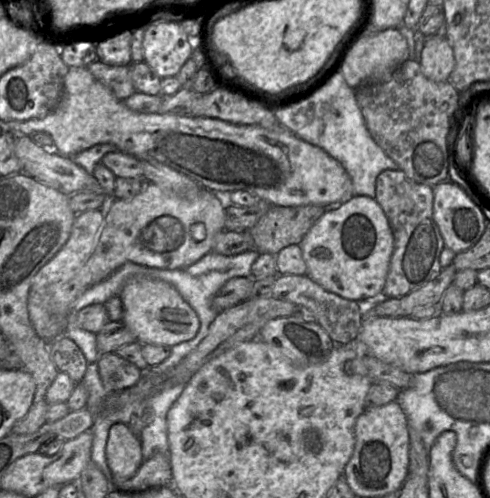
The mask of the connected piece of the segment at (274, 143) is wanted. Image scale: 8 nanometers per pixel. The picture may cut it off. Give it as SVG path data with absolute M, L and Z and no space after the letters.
M69 67L64 79L63 95L58 106L43 118L10 121L2 124L13 134L28 136L46 132L53 139L53 149L59 154L72 157L96 144L111 143L118 151L139 160L160 163L197 182L203 188L227 196L234 191L247 191L258 200L272 206L296 207L322 205L333 207L352 195L352 183L343 166L323 149L299 138L283 127L237 125L211 117L180 116L177 114L139 113L129 109L87 67Z

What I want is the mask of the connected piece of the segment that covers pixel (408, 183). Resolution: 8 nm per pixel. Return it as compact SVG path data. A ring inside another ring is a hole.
M400 169L385 170L376 179L375 200L383 209L394 238L394 250L381 297L402 297L433 280L442 270L439 257L445 245L433 220L433 187L411 180Z

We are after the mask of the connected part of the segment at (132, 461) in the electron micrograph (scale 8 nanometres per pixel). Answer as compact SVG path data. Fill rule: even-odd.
M118 422L110 427L106 458L116 480L132 477L144 462L141 440L127 424Z

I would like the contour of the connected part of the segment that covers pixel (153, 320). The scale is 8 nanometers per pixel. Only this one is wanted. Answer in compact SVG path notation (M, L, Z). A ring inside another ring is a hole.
M133 276L125 281L119 294L123 305L121 321L141 344L174 346L193 339L200 327L200 320L192 307L169 283L147 276Z

